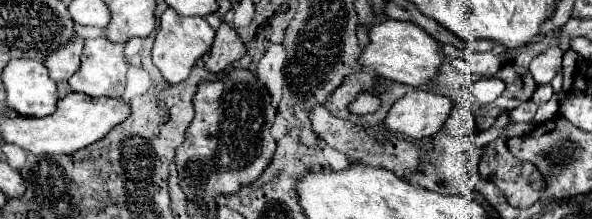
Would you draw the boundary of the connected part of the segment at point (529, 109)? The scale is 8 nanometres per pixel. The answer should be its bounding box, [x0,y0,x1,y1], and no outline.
[509,101,537,125]

